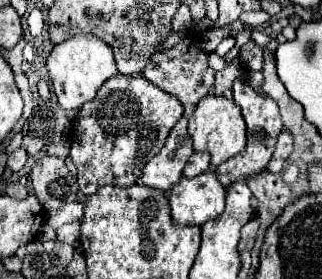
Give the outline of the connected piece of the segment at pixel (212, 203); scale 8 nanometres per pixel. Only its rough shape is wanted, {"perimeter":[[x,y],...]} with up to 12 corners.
{"perimeter":[[214,171],[182,177],[168,193],[174,225],[204,225],[224,211]]}

